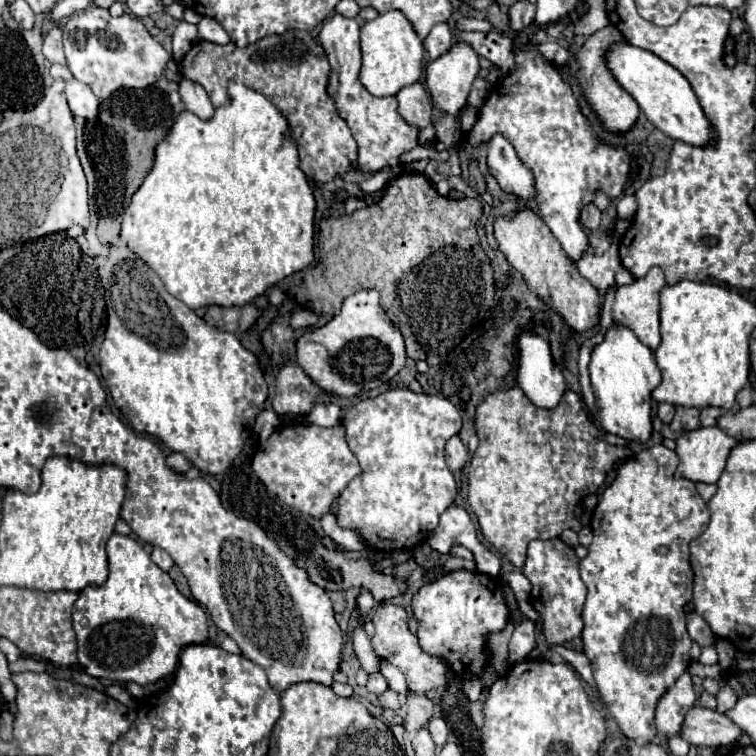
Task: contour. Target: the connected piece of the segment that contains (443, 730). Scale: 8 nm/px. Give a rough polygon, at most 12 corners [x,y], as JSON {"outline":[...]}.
{"outline":[[433,717],[427,729],[437,747],[447,741],[449,727]]}

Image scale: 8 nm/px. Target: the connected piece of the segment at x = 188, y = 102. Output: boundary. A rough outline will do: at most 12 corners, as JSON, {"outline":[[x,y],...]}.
{"outline":[[179,81],[179,95],[189,111],[209,119],[213,105],[205,89],[189,81]]}

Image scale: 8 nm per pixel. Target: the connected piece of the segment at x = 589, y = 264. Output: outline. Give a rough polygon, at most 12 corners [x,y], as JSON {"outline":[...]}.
{"outline":[[617,247],[599,257],[585,253],[575,265],[601,293],[615,285]]}

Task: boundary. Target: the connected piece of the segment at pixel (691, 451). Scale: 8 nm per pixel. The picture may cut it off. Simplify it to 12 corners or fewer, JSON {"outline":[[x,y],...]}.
{"outline":[[719,427],[683,433],[675,477],[717,483],[737,441]]}

